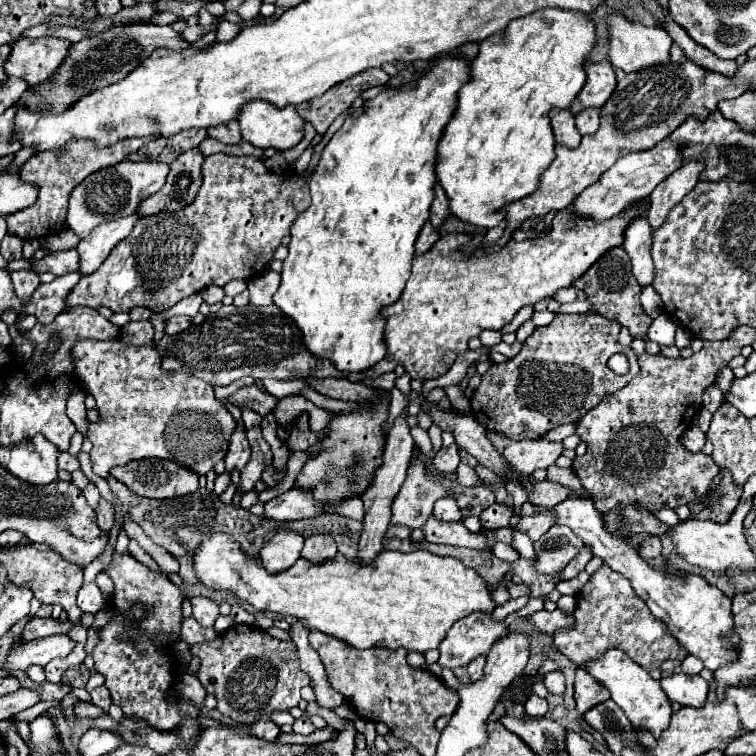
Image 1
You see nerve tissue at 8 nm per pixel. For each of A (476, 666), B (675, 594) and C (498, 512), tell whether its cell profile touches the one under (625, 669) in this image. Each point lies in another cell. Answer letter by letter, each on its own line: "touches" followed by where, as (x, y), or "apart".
A: apart
B: apart
C: apart

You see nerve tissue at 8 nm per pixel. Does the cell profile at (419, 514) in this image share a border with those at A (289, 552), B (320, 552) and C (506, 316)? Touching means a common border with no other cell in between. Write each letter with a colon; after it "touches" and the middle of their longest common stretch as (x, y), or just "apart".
A: apart
B: apart
C: apart

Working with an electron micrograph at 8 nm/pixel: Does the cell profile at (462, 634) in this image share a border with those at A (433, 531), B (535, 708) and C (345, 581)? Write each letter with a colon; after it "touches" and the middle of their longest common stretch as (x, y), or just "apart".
A: apart
B: apart
C: touches (462, 618)

